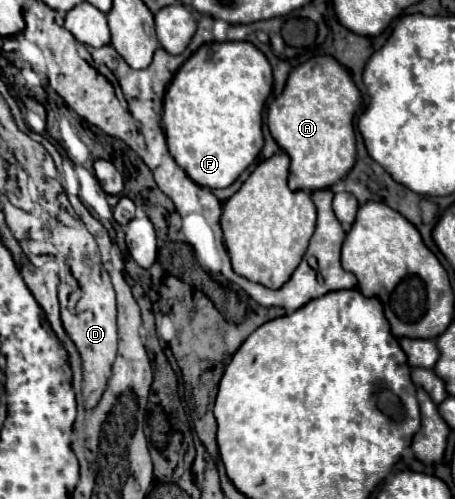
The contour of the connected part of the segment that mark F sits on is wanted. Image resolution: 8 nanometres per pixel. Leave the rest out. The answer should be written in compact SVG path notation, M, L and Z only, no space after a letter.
M209 42L203 44L175 74L163 108L163 128L169 154L185 168L187 176L205 188L227 188L259 156L263 148L261 114L271 92L273 76L265 54L251 42Z

